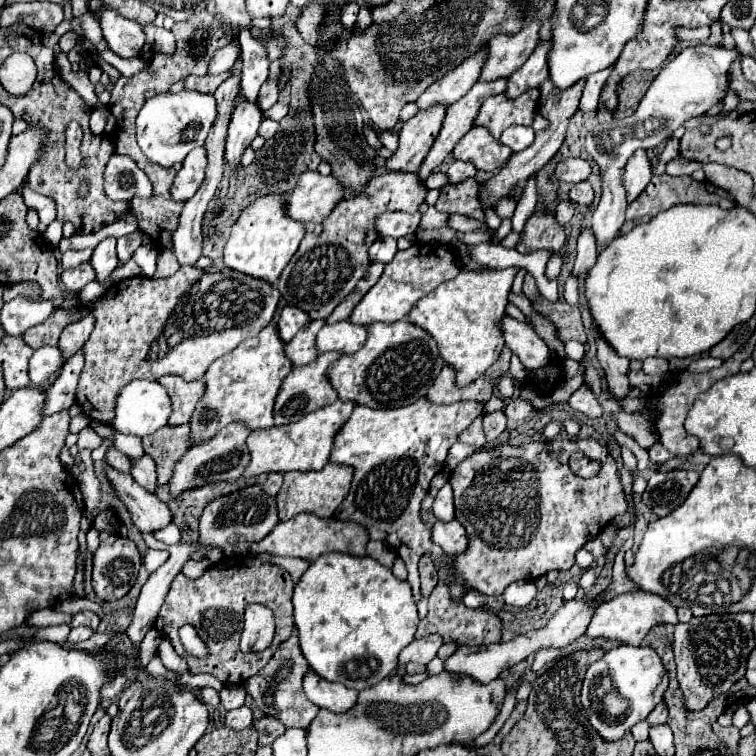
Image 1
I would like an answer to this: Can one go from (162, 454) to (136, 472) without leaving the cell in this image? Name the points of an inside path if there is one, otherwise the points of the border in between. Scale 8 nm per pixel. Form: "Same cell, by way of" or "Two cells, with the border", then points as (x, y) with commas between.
Two cells, with the border (144, 454), (150, 455), (153, 458), (153, 461), (155, 461), (156, 463), (157, 485), (159, 487)

